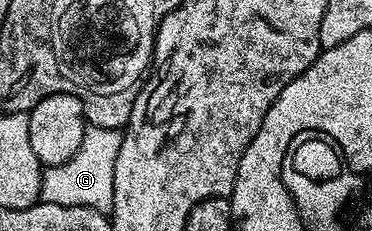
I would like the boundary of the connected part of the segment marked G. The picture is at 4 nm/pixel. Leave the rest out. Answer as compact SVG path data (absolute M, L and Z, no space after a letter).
M99 126L87 128L80 146L67 162L42 170L41 201L61 206L87 206L109 215L114 208L114 173L116 156L120 156L122 135L122 130Z

